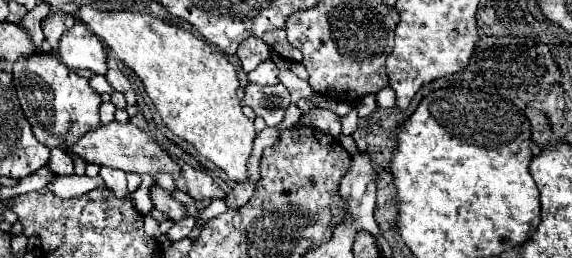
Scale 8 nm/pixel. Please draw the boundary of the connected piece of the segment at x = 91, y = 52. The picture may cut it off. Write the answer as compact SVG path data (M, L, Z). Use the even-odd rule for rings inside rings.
M75 22L73 28L65 30L65 34L59 40L59 58L65 66L77 70L77 68L89 68L95 74L105 74L105 48L85 24Z

